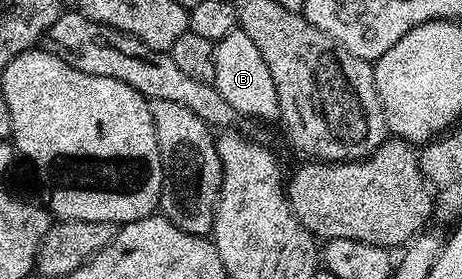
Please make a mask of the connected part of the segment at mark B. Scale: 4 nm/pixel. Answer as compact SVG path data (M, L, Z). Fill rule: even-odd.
M241 29L228 33L224 38L217 40L214 45L216 57L216 73L214 74L214 87L232 105L239 115L251 115L254 119L279 118L278 98L276 97L276 85L272 81L272 73L268 73L268 64L264 57L260 57L260 49L256 49L252 37Z

